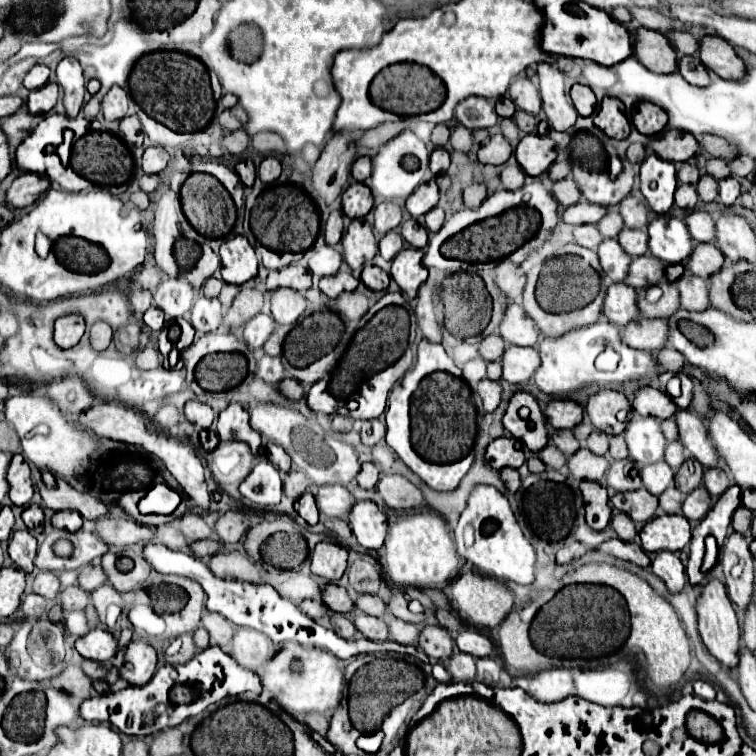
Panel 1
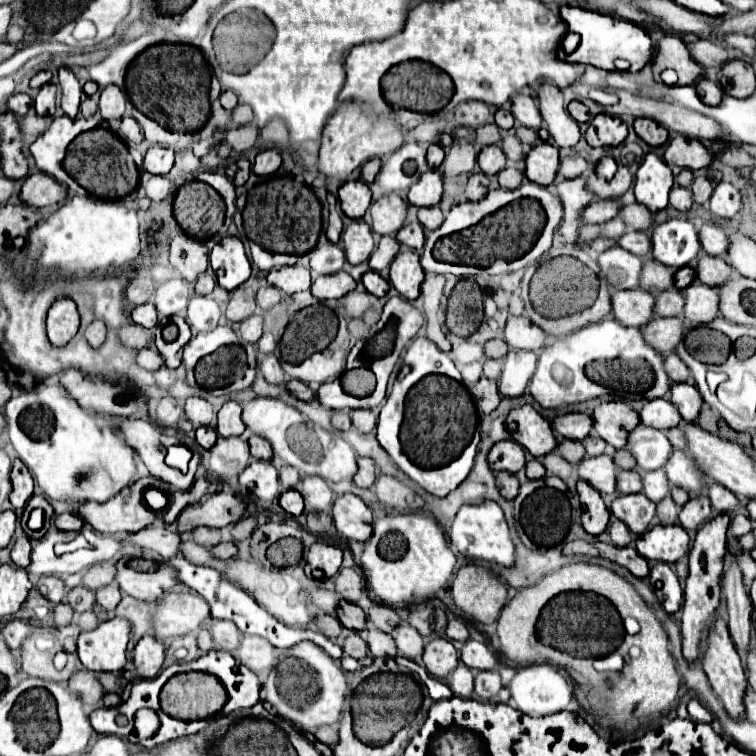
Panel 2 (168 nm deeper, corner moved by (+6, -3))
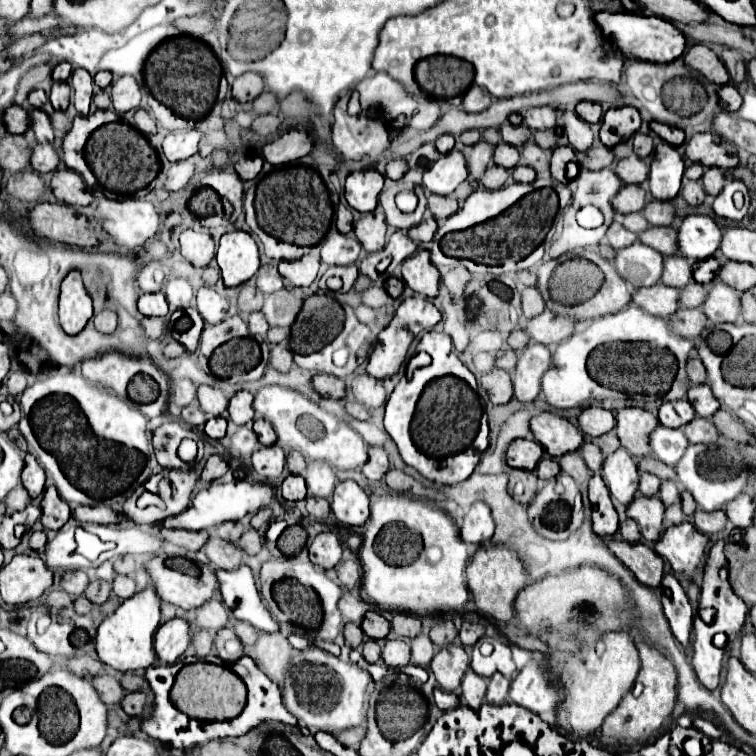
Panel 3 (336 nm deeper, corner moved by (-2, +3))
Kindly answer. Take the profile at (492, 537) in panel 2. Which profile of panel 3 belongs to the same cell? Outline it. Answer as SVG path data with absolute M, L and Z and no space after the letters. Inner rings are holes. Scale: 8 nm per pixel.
M475 502L467 516L463 518L461 526L461 538L471 544L487 544L493 536L495 524L491 518L491 510L483 502Z

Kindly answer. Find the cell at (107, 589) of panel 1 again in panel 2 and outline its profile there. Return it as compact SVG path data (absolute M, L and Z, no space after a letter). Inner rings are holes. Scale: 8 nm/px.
M115 582L103 586L97 590L97 604L105 610L105 612L113 612L121 600L121 594L119 594L119 586Z

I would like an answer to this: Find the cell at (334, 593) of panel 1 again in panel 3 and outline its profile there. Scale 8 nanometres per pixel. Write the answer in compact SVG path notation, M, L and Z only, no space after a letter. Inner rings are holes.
M367 612L361 628L363 628L363 632L365 632L371 640L381 640L381 638L387 638L387 636L389 636L391 624L389 624L389 620L385 620L379 612Z

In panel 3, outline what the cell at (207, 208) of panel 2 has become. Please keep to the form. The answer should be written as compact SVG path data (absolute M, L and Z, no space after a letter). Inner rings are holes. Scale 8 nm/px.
M203 188L199 190L191 202L189 202L189 208L193 214L197 216L219 216L223 212L223 206L221 206L221 200L215 192L211 192L211 188Z

